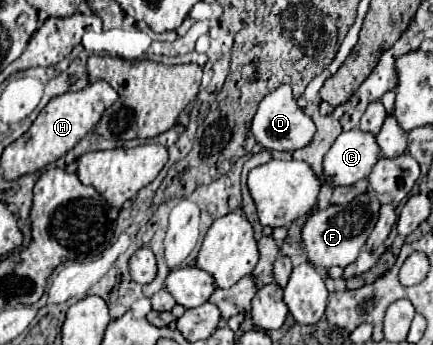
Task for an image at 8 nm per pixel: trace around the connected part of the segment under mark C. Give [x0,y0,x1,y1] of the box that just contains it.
[323,129,379,185]

